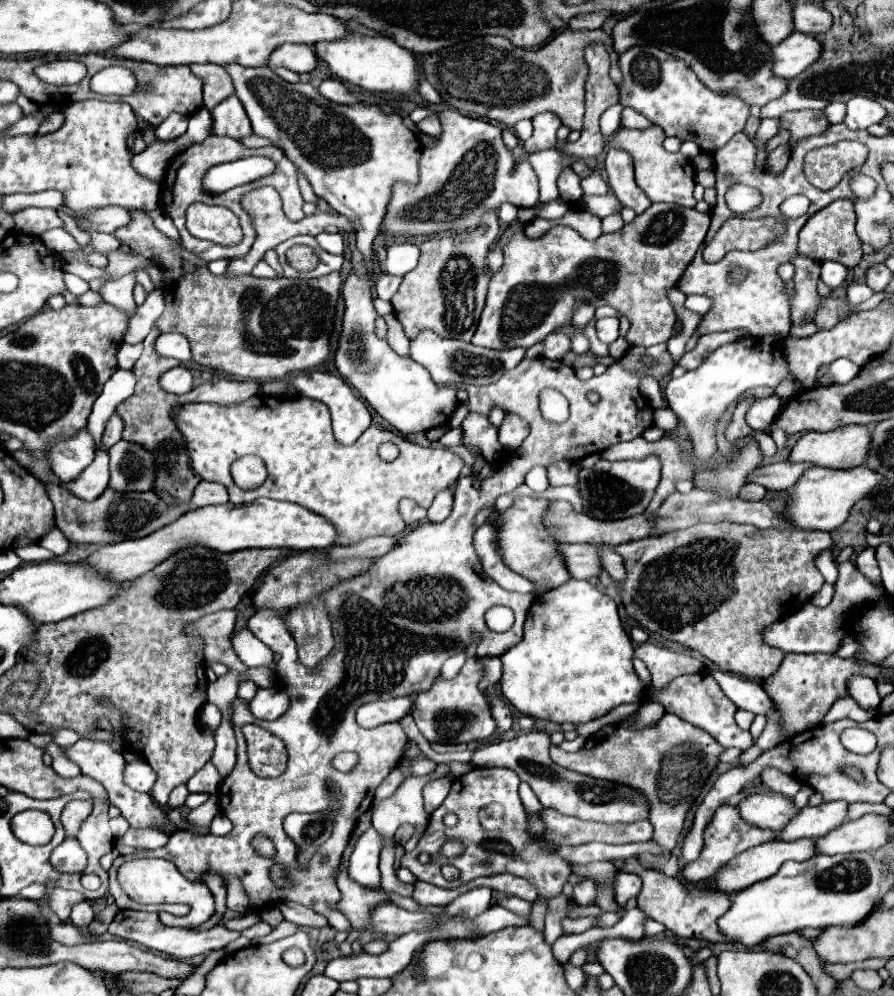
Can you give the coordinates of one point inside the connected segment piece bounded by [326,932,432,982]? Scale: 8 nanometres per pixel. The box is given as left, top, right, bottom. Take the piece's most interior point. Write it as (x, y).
(386, 965)

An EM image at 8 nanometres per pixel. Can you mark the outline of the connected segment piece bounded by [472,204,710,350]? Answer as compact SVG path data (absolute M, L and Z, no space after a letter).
M652 204L644 214L636 216L630 224L614 234L604 234L596 240L582 238L574 228L556 226L548 234L540 238L526 238L524 234L512 234L508 242L504 242L504 266L494 274L486 308L480 316L478 330L472 338L472 344L504 350L514 346L534 346L542 342L550 332L570 322L572 310L580 304L592 306L612 306L622 316L630 320L630 330L626 340L634 346L650 348L654 344L670 340L676 330L676 312L668 300L668 290L676 288L682 278L686 266L694 260L700 244L706 238L710 226L710 214L698 212L694 208L684 206L668 206L668 204Z

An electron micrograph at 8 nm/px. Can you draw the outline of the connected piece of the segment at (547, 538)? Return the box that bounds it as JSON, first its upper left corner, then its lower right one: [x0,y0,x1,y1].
[498,498,572,594]

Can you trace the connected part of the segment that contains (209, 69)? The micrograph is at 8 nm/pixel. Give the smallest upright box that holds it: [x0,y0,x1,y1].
[192,64,234,110]

